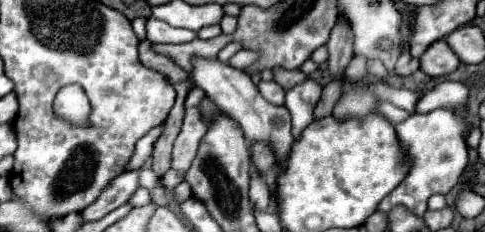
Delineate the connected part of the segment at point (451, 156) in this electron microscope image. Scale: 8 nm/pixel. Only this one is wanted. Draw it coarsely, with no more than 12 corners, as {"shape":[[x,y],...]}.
{"shape":[[456,110],[410,114],[396,134],[412,160],[380,202],[424,216],[468,164]]}

